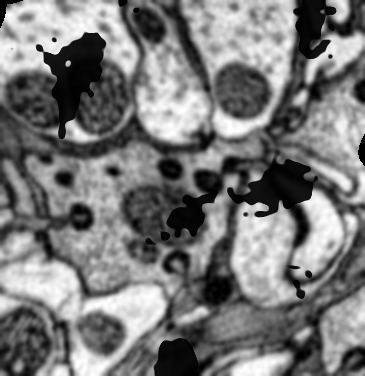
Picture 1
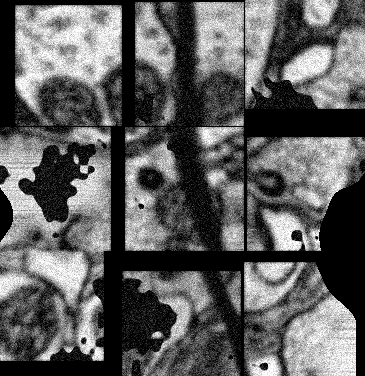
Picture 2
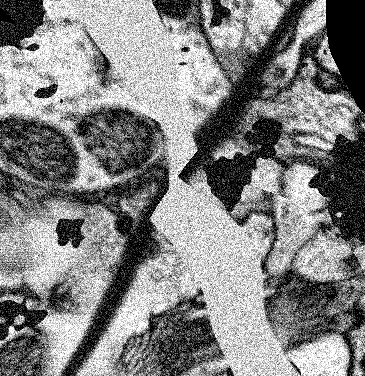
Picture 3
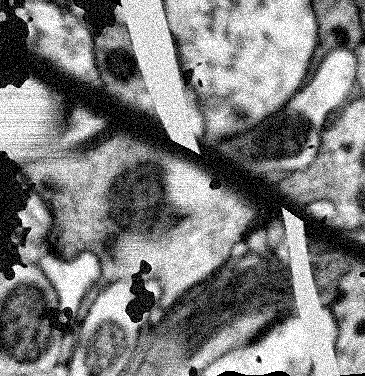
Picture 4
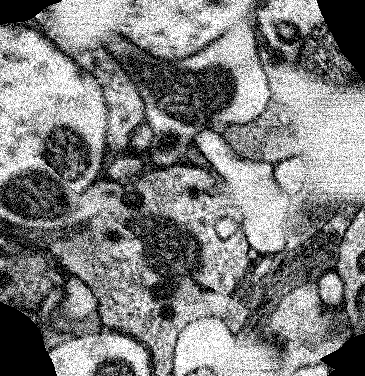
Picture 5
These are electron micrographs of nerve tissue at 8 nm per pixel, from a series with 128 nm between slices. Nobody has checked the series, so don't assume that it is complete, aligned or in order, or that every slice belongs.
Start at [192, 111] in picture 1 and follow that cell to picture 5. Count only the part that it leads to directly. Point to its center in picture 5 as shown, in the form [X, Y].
[125, 102]

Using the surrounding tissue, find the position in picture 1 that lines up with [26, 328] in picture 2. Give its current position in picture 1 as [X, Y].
[21, 348]

